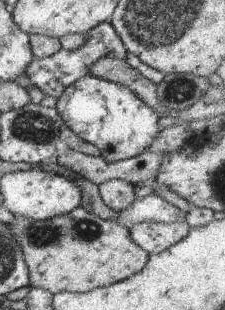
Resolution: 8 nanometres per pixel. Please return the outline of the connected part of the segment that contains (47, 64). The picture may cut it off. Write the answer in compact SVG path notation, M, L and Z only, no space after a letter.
M104 21L103 23L98 24L98 26L89 30L89 32L86 33L86 36L88 36L86 42L84 42L78 50L67 51L66 49L61 48L58 52L52 54L52 56L34 58L34 60L31 60L30 64L28 64L28 68L26 68L24 74L26 74L30 82L32 82L34 86L40 88L45 95L55 96L58 99L60 94L62 94L70 84L76 82L76 80L80 80L83 76L88 75L90 66L92 66L96 60L114 56L114 58L126 60L132 68L139 70L147 79L150 79L151 82L154 82L156 85L158 85L159 82L162 82L162 78L164 78L165 74L144 64L138 56L128 52L109 22Z

